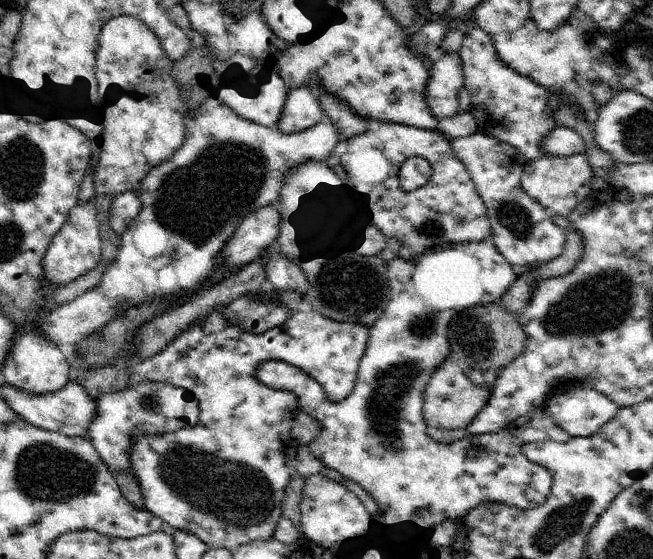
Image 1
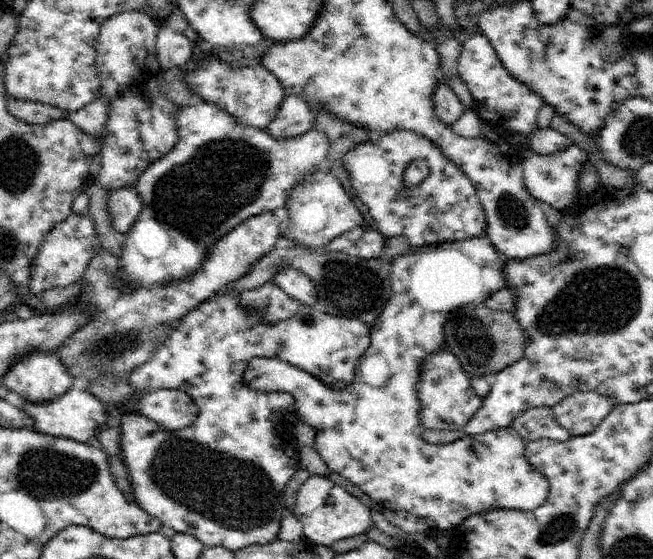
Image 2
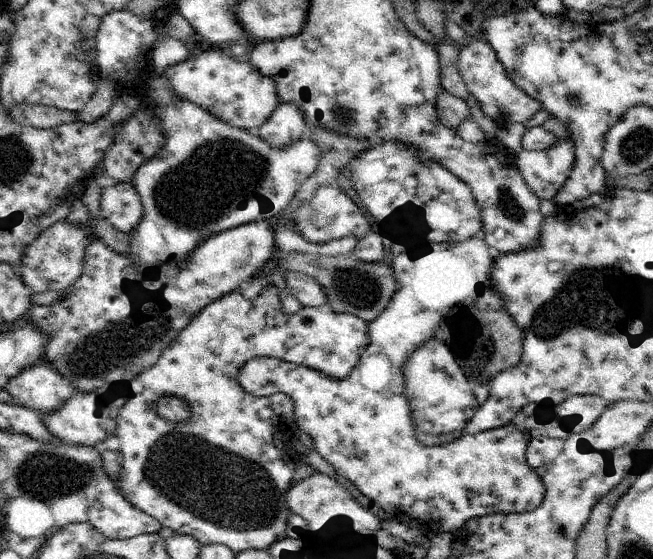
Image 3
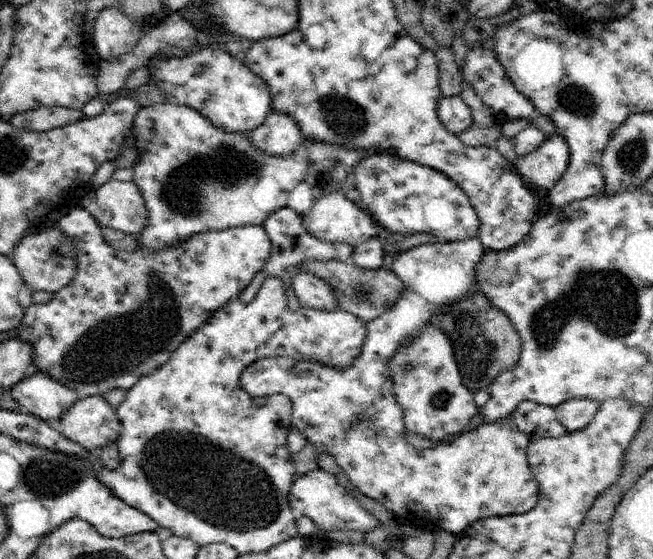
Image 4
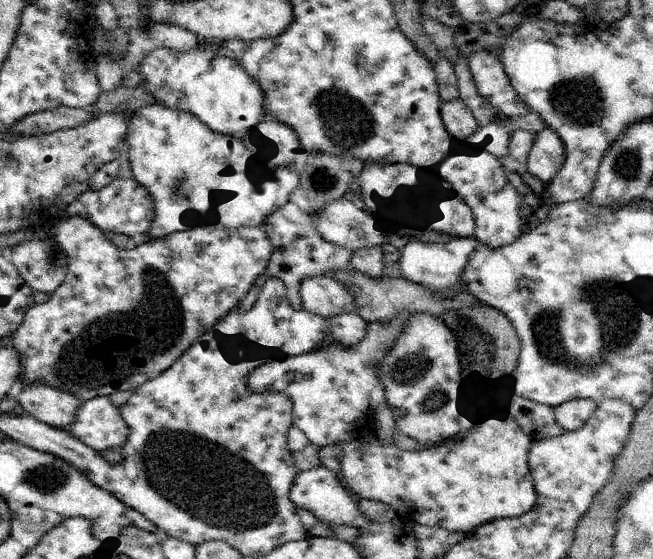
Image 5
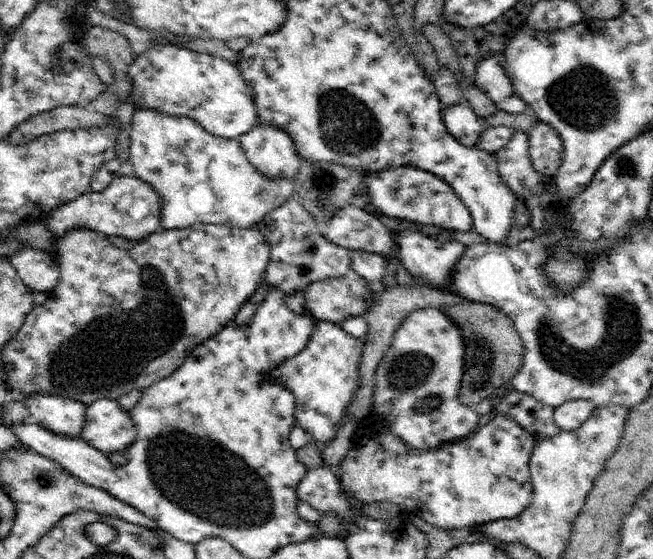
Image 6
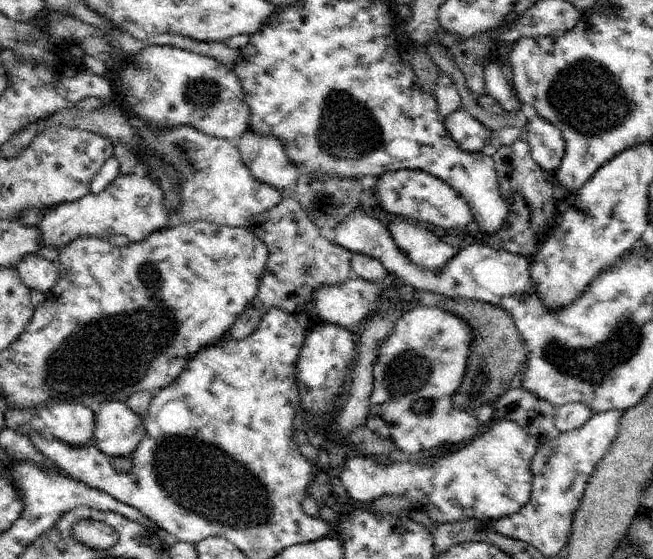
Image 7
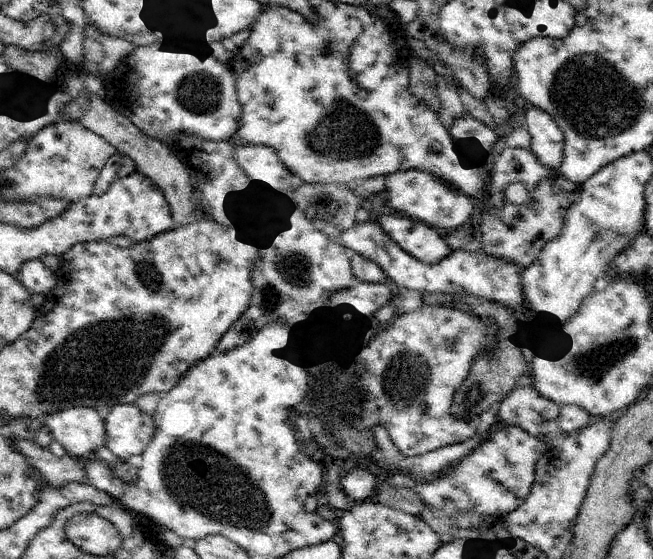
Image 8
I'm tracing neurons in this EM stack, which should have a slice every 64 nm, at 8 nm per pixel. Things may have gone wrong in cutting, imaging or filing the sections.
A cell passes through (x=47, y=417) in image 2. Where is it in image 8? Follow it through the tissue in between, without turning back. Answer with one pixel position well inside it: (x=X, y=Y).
(x=129, y=429)

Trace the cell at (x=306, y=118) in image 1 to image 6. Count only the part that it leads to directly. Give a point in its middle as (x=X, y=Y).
(x=269, y=150)

